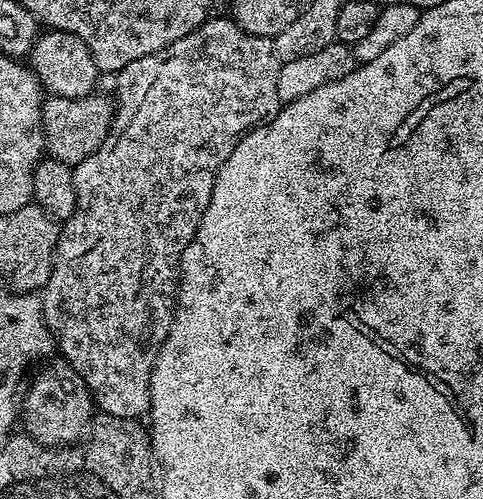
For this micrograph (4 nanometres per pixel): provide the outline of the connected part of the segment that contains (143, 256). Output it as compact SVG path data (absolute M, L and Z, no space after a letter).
M210 16L209 20L203 22L195 31L183 35L183 39L175 39L175 43L163 47L163 51L155 51L143 59L135 59L135 63L123 67L121 72L116 74L117 97L115 96L113 126L109 128L107 139L99 147L99 151L87 155L87 159L83 159L83 163L79 163L73 169L77 206L68 221L59 229L53 270L43 290L45 327L49 330L55 345L61 348L60 356L68 361L70 367L81 376L83 383L89 388L94 406L100 412L110 413L116 417L141 419L148 414L149 380L157 353L171 331L175 308L174 282L179 277L181 256L185 248L193 242L195 231L203 219L203 211L207 211L207 203L211 203L211 191L217 172L237 146L239 138L250 129L272 119L283 104L279 99L277 86L279 58L273 49L272 40L243 31L228 16L217 16Z

